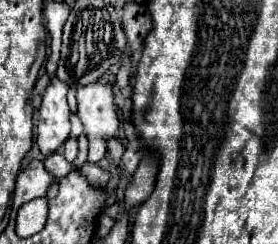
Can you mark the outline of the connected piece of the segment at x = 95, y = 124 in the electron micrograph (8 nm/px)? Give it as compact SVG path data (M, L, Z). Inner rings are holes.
M97 81L77 87L77 105L77 115L83 121L85 133L89 135L87 161L99 163L107 153L105 137L113 137L119 127L111 85Z

